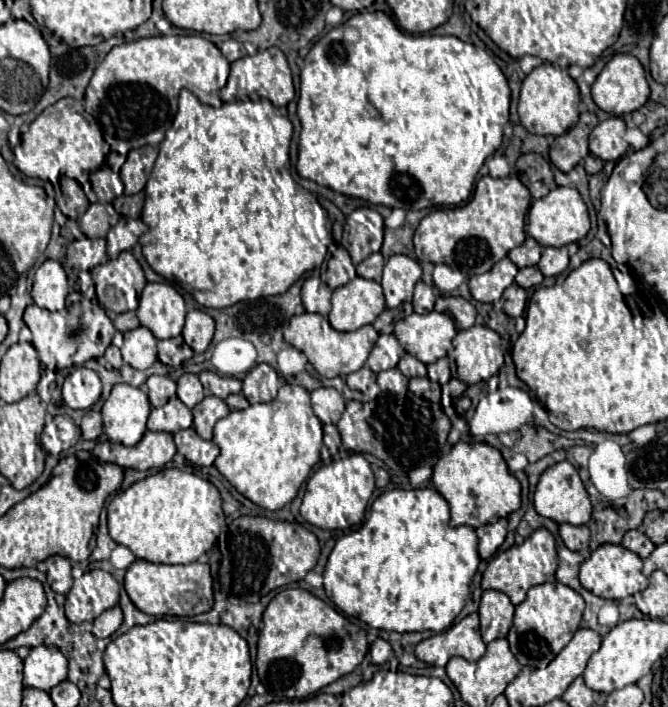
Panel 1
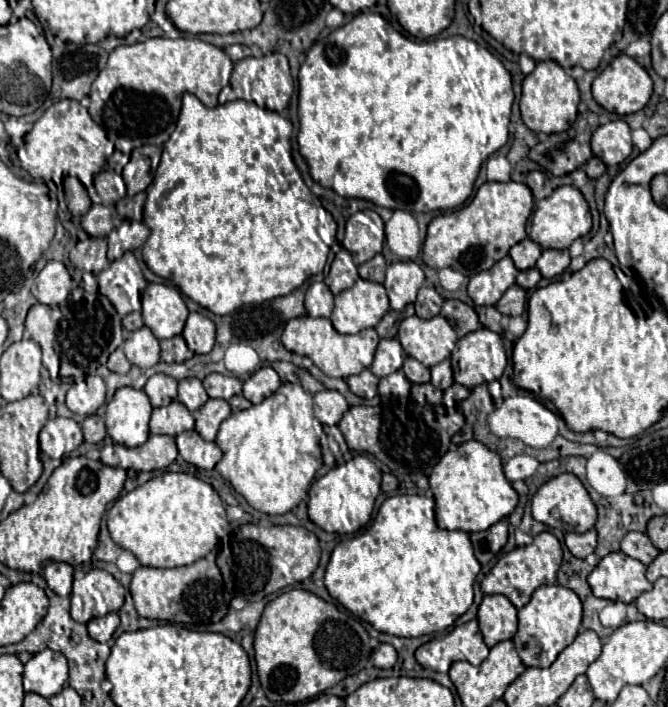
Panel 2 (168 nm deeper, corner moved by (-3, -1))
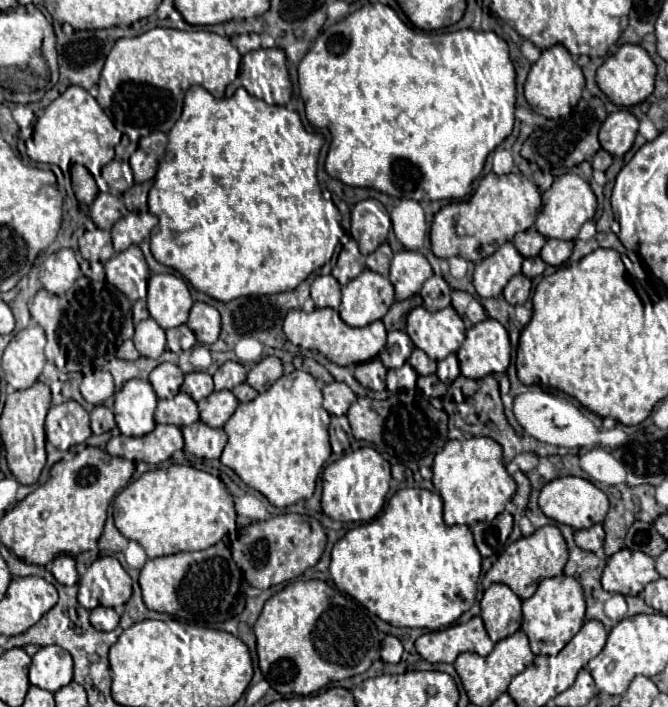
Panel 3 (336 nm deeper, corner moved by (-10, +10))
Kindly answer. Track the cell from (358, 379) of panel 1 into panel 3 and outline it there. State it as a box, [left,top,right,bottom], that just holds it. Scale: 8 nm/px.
[354,357,386,391]

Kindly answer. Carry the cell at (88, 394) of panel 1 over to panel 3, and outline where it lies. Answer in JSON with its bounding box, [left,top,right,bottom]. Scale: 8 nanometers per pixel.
[80,369,114,405]

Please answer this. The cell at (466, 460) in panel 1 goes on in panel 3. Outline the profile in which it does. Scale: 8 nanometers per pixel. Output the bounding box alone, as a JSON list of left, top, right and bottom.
[432,437,516,525]

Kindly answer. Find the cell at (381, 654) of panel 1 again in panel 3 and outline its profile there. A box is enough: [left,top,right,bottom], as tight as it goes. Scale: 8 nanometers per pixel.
[380,635,402,663]

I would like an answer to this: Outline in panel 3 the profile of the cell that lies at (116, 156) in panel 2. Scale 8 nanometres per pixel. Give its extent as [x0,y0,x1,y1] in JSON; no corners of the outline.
[115,135,138,161]

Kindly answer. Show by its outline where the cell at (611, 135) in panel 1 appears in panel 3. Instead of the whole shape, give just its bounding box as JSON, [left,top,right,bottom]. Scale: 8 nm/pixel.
[600,111,638,157]

